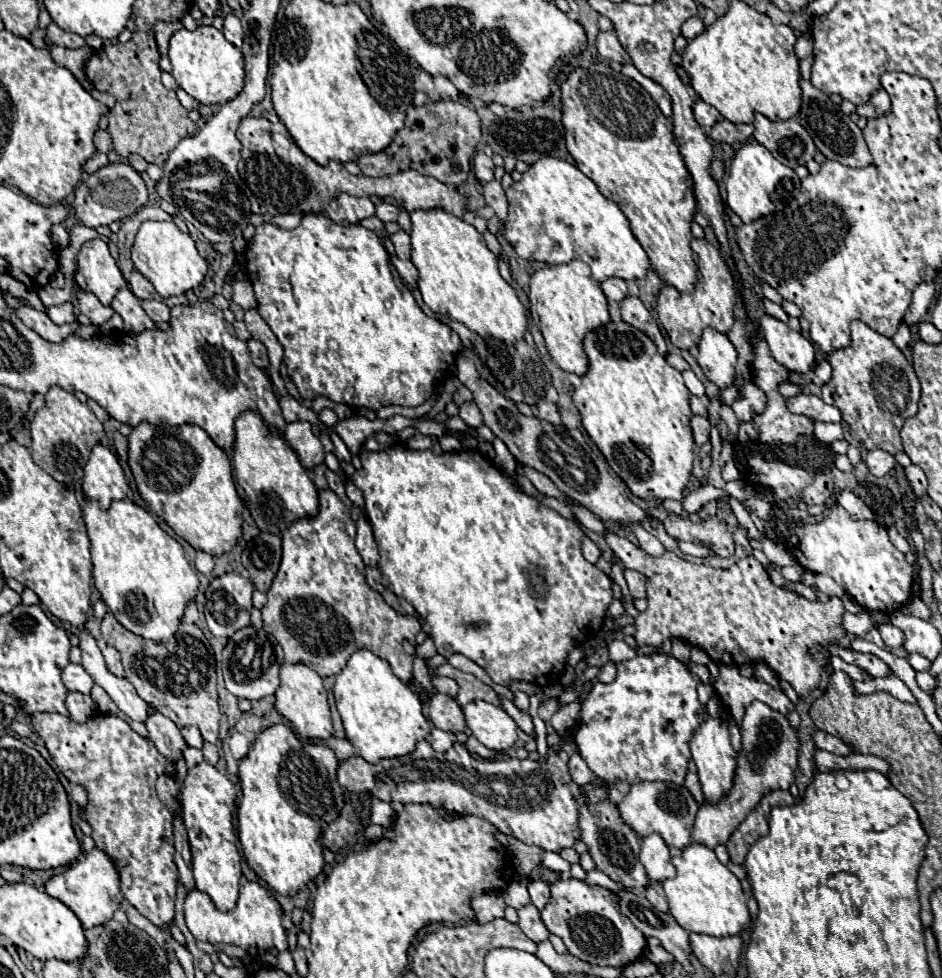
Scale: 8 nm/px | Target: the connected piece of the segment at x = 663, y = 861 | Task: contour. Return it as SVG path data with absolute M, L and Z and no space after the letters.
M649 834L649 836L641 838L639 860L645 866L645 872L651 880L663 882L663 880L675 876L675 866L671 864L669 848L667 848L665 840L661 840L661 836L657 836L657 834Z

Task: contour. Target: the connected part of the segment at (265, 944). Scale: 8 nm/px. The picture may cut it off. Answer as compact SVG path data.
M247 880L245 884L241 884L237 906L231 912L221 912L219 908L213 908L213 900L209 900L205 892L191 890L185 898L185 920L191 934L201 942L235 944L251 954L263 954L263 952L277 954L287 950L287 932L281 924L283 908L271 896L271 892L263 888L259 882Z

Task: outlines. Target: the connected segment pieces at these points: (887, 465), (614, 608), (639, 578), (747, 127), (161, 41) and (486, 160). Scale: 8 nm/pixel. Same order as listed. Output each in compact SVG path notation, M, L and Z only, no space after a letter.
M871 450L865 456L865 464L869 468L869 472L877 478L883 478L885 474L889 474L895 468L895 458L883 450Z
M613 582L613 602L611 602L611 606L609 606L609 616L611 616L611 618L619 618L623 612L625 612L625 608L623 608L623 604L621 604L619 584Z
M625 568L623 574L625 574L625 580L627 580L631 596L635 600L637 598L645 598L645 576L639 574L639 572L635 572L635 570L629 570L629 568Z
M721 120L711 128L709 136L715 142L727 142L727 144L747 142L753 136L753 124L733 124L729 120Z
M155 22L153 26L153 32L155 32L155 38L157 38L157 46L159 46L159 52L161 52L161 70L165 72L171 72L171 62L167 58L167 50L169 50L169 38L173 36L173 32L181 30L183 24L181 22Z
M477 152L477 154L475 154L473 166L475 166L475 176L477 176L477 180L479 180L481 184L493 180L493 170L495 170L496 166L485 152Z

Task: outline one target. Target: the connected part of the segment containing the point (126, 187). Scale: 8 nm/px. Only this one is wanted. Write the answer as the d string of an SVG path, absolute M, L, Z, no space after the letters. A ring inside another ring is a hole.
M113 162L81 180L81 184L75 188L73 214L83 226L97 228L101 224L113 224L115 220L133 216L139 208L145 206L145 202L147 202L147 188L139 172L135 172L129 164Z

